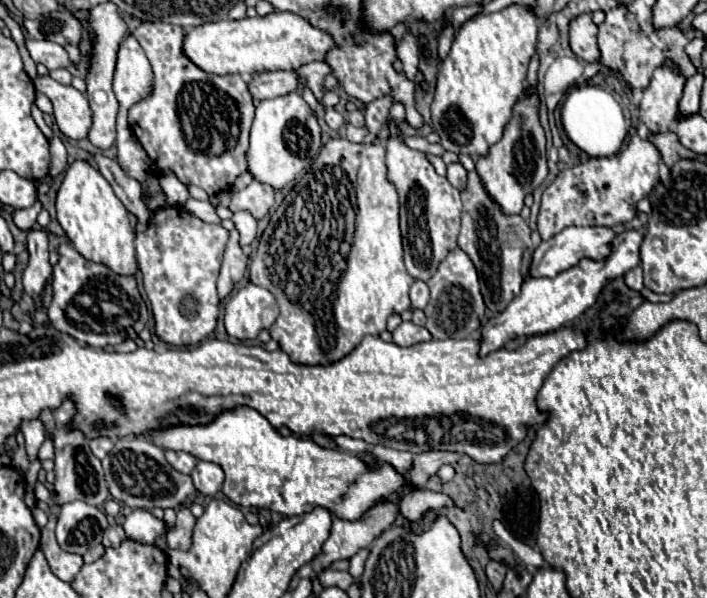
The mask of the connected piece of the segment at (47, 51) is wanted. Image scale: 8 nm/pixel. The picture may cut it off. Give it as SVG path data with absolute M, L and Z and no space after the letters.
M27 39L27 49L33 57L35 63L43 63L47 69L59 69L59 67L69 67L71 59L65 47L53 43L53 41L37 41L37 39Z

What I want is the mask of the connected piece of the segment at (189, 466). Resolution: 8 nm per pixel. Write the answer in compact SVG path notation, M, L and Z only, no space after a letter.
M165 451L165 457L167 457L167 461L171 463L173 469L177 469L185 475L189 475L197 465L197 459L189 453L183 453L183 451Z

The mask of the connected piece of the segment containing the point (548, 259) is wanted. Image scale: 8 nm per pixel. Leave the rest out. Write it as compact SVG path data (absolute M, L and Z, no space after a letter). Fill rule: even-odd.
M567 227L563 229L559 235L543 241L533 257L531 257L531 267L529 267L529 275L531 277L555 277L557 273L575 267L579 263L581 257L589 257L589 259L605 259L611 253L611 241L613 241L615 233L609 227Z

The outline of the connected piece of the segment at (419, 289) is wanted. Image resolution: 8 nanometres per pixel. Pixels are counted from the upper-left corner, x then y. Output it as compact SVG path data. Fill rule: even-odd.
M415 281L413 287L411 287L411 303L413 303L413 309L425 309L427 301L429 301L429 287L427 287L427 283Z

